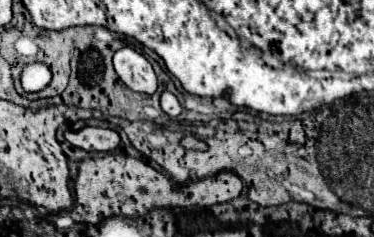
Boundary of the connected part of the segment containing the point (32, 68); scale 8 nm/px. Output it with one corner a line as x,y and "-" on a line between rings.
30,63
22,71
22,87
26,91
40,91
50,83
50,69
44,63

